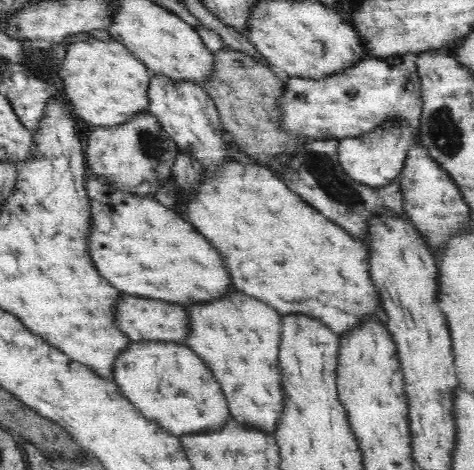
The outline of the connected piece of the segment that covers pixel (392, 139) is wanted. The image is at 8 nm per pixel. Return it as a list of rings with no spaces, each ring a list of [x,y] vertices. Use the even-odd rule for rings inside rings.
[[[390,124],[358,138],[337,139],[337,155],[343,173],[368,188],[390,187],[401,175],[411,144],[409,130],[401,124]]]

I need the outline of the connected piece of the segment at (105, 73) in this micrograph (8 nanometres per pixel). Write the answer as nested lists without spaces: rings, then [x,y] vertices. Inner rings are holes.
[[[91,39],[71,44],[59,70],[65,86],[65,100],[73,114],[95,128],[123,127],[130,120],[149,112],[154,74],[134,56],[125,44],[114,39]]]

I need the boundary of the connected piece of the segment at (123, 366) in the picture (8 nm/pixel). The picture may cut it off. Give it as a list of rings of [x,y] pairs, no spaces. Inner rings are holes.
[[[132,344],[132,348],[118,360],[115,383],[120,392],[144,414],[144,418],[179,439],[220,432],[233,419],[227,396],[214,374],[204,368],[202,360],[190,348],[184,346]]]

